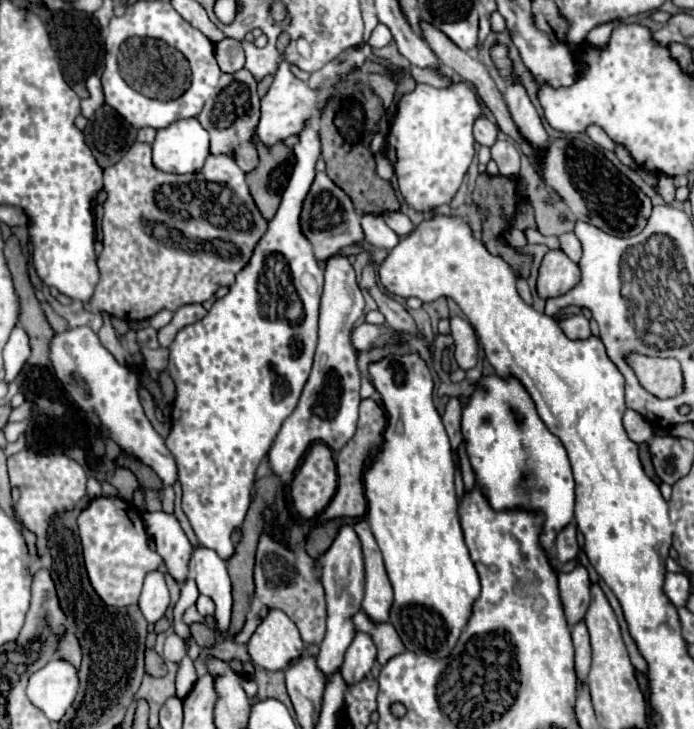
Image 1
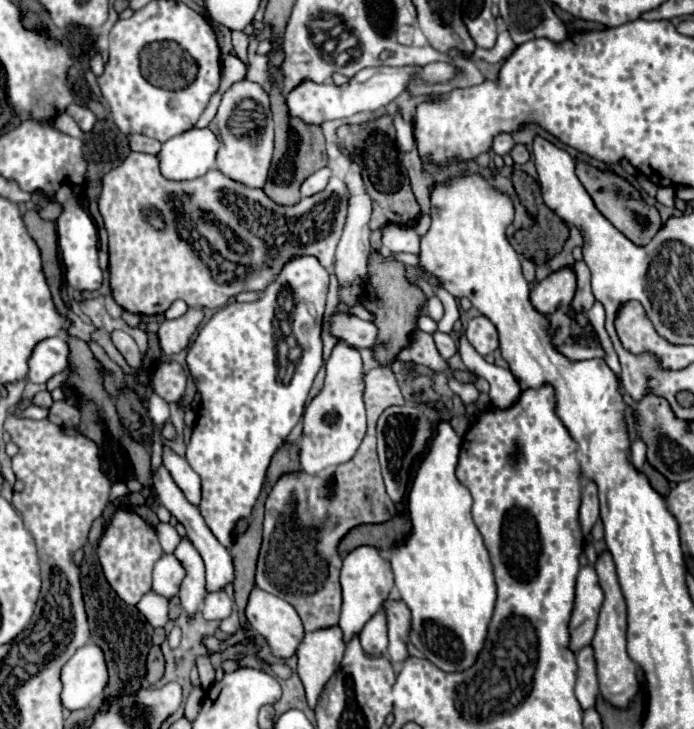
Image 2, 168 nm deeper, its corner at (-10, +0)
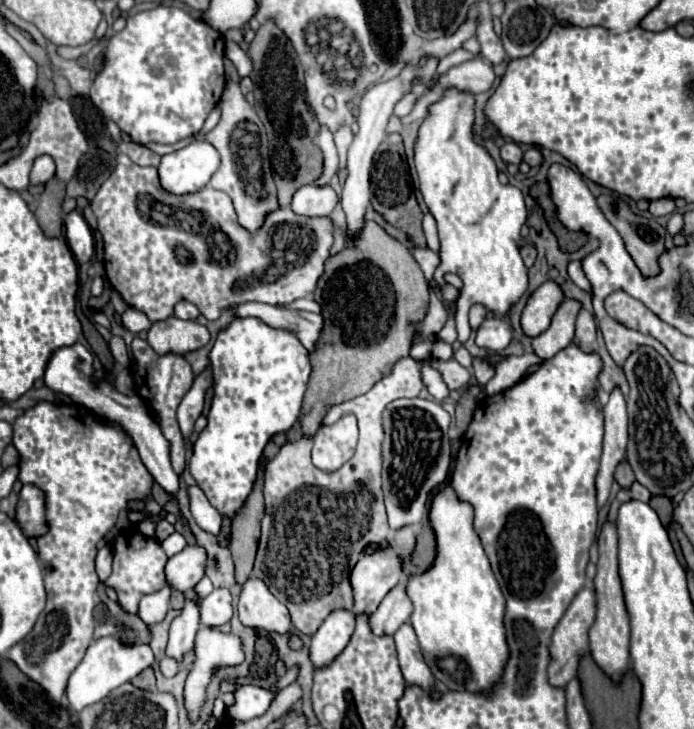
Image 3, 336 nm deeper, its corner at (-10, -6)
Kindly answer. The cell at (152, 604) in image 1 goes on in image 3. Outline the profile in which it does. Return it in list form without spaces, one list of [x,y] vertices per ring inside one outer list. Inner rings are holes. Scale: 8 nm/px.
[[[186,546],[180,554],[168,558],[164,566],[166,584],[178,592],[192,590],[204,576],[204,568],[206,568],[206,550],[200,546]]]

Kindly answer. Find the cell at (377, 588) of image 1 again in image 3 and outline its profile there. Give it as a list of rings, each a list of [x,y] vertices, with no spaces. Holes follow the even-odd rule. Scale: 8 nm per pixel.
[[[408,622],[398,628],[398,632],[394,634],[394,642],[396,642],[400,670],[406,684],[418,684],[426,690],[434,690],[434,676],[424,662],[416,632]]]

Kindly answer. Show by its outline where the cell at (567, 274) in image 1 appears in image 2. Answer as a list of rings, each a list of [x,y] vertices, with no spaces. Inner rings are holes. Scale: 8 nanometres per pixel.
[[[562,268],[532,286],[530,302],[540,314],[548,316],[562,306],[564,308],[570,306],[574,292],[576,292],[576,274],[570,268]]]

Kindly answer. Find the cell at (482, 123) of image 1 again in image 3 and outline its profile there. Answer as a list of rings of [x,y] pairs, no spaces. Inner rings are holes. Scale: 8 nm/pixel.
[[[504,142],[502,148],[500,148],[500,156],[502,156],[504,162],[510,162],[510,164],[522,162],[522,150],[516,142]]]

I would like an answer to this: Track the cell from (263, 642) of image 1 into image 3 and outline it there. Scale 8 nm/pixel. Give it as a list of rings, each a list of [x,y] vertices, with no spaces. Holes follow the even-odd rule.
[[[250,578],[242,586],[238,614],[240,622],[254,630],[288,634],[292,628],[288,608],[270,594],[270,590],[262,580],[256,578]]]

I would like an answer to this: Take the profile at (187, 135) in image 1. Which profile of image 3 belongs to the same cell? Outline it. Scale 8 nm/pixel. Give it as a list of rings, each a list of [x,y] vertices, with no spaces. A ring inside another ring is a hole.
[[[196,140],[180,150],[162,156],[158,166],[160,184],[172,194],[190,194],[204,188],[218,170],[220,156],[206,140]]]

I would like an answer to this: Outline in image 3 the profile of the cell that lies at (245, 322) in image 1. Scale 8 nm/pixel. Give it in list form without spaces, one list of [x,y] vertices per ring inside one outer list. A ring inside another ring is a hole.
[[[234,318],[224,330],[218,332],[214,346],[208,354],[208,366],[212,370],[212,406],[208,414],[208,426],[200,432],[190,458],[190,474],[206,494],[208,502],[226,518],[234,518],[244,506],[248,494],[254,490],[258,476],[258,462],[272,436],[288,432],[300,416],[302,398],[310,378],[310,352],[302,346],[292,330],[272,328],[260,318]]]

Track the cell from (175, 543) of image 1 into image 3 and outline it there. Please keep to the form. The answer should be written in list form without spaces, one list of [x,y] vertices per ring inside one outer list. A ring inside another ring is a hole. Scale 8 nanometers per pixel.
[[[188,590],[186,604],[178,618],[174,618],[170,626],[170,640],[166,654],[172,658],[182,658],[188,650],[194,648],[196,630],[200,628],[200,598],[194,590]]]

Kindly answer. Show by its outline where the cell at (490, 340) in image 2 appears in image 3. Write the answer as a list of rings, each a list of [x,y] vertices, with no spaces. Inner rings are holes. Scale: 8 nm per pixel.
[[[488,316],[476,330],[476,346],[486,348],[490,352],[504,350],[512,340],[512,324],[508,318]]]

